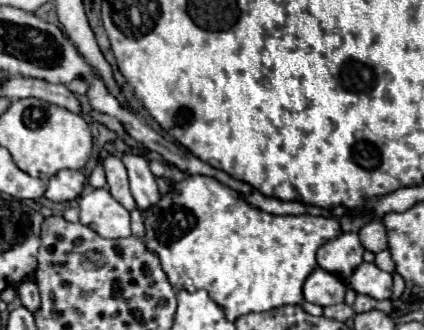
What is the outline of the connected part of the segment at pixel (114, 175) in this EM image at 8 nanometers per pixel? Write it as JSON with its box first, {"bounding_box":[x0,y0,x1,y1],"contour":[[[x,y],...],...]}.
{"bounding_box":[104,156,136,210],"contour":[[[108,156],[104,160],[104,170],[106,170],[106,180],[108,180],[108,192],[126,208],[126,210],[134,210],[136,202],[130,194],[130,186],[128,186],[128,174],[126,168],[122,164],[122,160],[118,156]]]}

